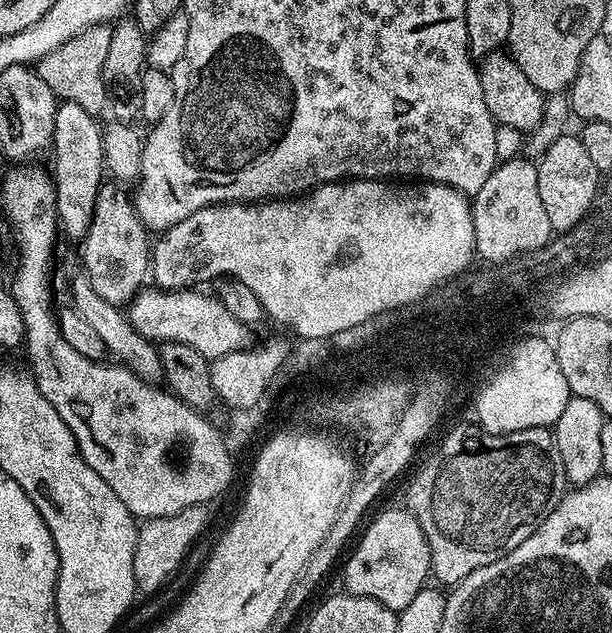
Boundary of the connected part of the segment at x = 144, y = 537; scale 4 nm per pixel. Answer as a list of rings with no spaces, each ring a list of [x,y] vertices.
[[[206,505],[184,507],[176,515],[145,518],[138,526],[136,551],[132,559],[134,588],[139,594],[153,595],[162,589],[170,578],[181,568],[186,553],[203,536],[206,524],[210,521],[209,508]]]

